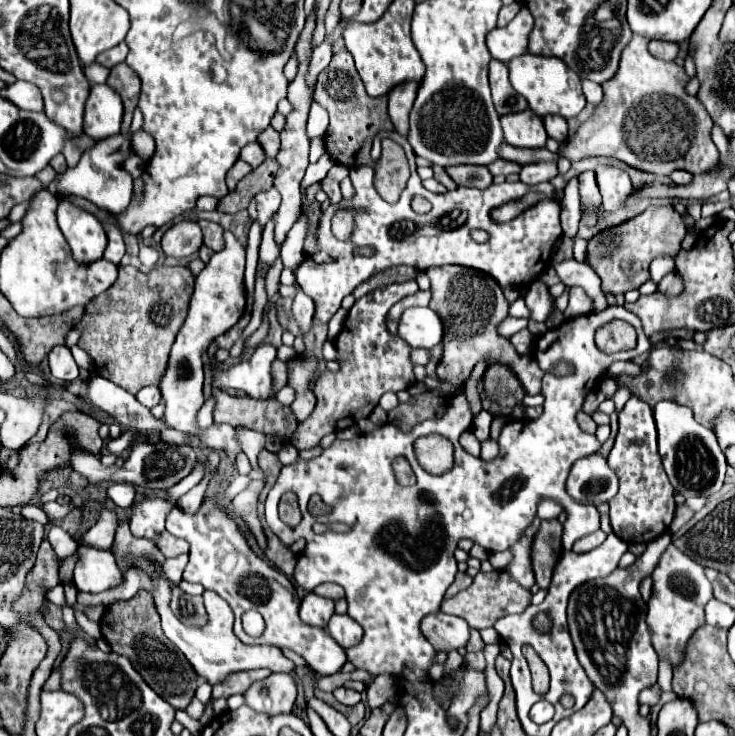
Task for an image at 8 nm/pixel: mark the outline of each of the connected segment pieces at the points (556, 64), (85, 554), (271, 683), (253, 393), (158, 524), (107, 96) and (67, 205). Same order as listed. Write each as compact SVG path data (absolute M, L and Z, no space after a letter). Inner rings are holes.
M523 53L509 61L509 77L515 91L527 99L529 107L539 117L563 115L565 119L571 119L577 117L585 107L585 95L581 91L579 75L557 57L539 57L539 55Z
M79 545L77 563L73 569L73 585L79 591L101 593L107 589L115 589L121 583L123 571L119 569L111 551Z
M271 673L267 679L251 683L251 687L243 693L245 705L265 715L291 713L297 685L289 673Z
M261 343L255 349L251 361L243 361L243 363L239 363L239 365L231 367L229 371L223 371L223 373L215 371L213 373L213 389L219 389L221 385L225 385L225 387L243 389L253 399L267 399L267 397L271 397L273 395L273 387L271 387L271 363L273 363L275 357L277 357L277 349L273 345L269 345L269 343Z
M147 497L131 507L131 533L135 537L151 539L155 545L159 541L159 535L165 531L165 517L173 509L173 505L167 499L161 497Z
M93 85L85 105L85 135L89 135L95 141L119 135L121 119L121 97L109 85Z
M61 195L56 217L59 221L59 229L63 231L65 239L69 241L73 257L77 261L91 263L91 261L97 261L103 257L103 251L107 247L105 229L93 213L71 203L71 199L67 195Z

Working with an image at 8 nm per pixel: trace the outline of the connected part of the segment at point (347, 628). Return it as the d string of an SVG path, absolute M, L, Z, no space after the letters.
M335 613L329 619L327 631L343 649L349 649L349 647L357 645L361 641L361 637L363 637L361 625L357 625L349 615L337 615Z

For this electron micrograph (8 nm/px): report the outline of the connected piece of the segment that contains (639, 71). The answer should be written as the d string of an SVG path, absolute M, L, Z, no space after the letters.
M633 35L621 55L617 75L603 85L603 103L597 105L595 115L577 129L573 139L561 143L557 151L559 157L571 163L587 157L613 157L653 175L669 175L675 169L697 175L719 163L719 151L711 141L713 121L699 99L685 93L689 81L685 69L649 55L647 43L649 39Z

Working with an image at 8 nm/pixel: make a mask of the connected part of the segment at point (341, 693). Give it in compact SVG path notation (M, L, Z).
M339 687L337 691L333 691L333 695L343 705L357 705L361 701L361 693L357 693L353 689L345 689L345 687Z

